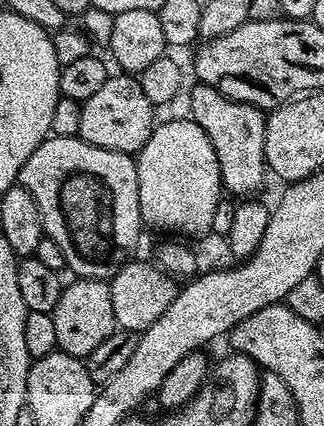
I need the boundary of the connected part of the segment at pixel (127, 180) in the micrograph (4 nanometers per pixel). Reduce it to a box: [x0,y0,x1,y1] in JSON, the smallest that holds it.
[18,135,141,279]

